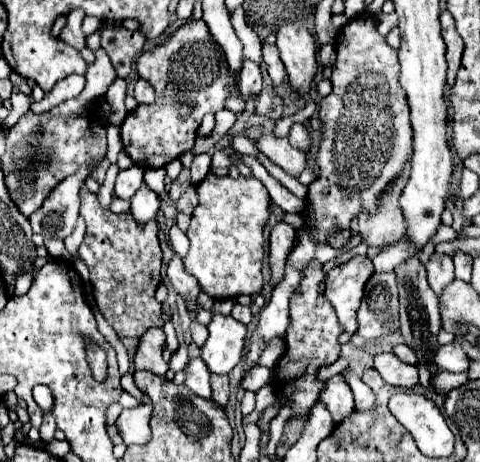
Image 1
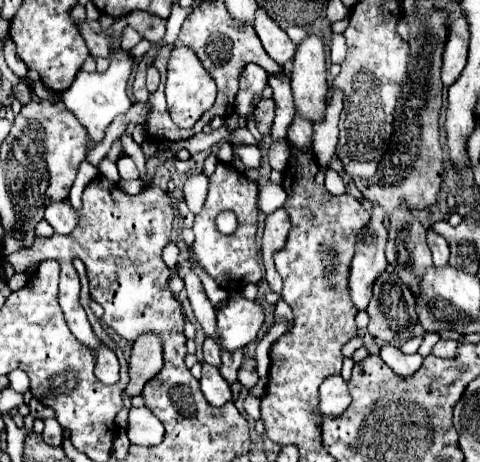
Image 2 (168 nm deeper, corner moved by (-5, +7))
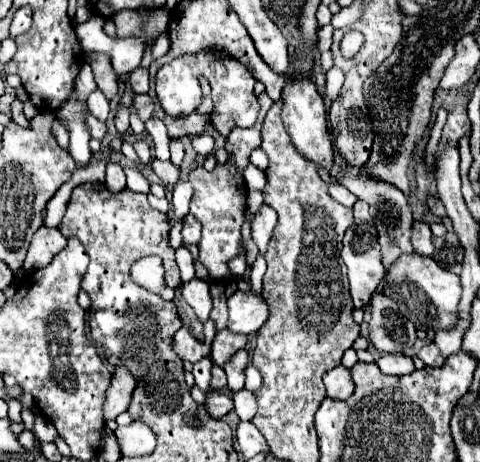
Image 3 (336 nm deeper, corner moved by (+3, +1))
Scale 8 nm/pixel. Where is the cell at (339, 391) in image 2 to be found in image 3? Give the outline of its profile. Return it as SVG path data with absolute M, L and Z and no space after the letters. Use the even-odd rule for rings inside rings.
M338 366L330 372L326 372L324 374L324 386L326 386L328 398L336 398L336 400L346 400L354 392L350 370L346 370L344 366Z

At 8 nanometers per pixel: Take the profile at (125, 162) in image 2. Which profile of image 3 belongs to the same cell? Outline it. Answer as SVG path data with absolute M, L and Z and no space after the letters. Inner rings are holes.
M108 162L108 166L106 166L106 186L112 192L120 192L120 190L126 188L126 174L124 174L124 168L120 164Z

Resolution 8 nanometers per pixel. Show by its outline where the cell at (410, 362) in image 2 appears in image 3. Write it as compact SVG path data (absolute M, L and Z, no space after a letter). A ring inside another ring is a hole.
M384 354L376 360L376 364L384 374L390 374L390 376L404 376L404 374L414 372L412 358L402 356L402 354Z

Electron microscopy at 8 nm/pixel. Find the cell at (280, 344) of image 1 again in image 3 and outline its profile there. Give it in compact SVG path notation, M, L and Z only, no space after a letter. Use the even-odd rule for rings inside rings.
M262 206L252 218L252 240L256 242L260 254L266 254L266 246L276 228L276 212L270 206Z

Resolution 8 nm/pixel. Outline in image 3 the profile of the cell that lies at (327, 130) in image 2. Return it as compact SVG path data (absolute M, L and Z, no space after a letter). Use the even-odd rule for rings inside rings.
M332 68L326 72L326 96L334 102L338 98L338 92L344 82L344 74L338 68Z

